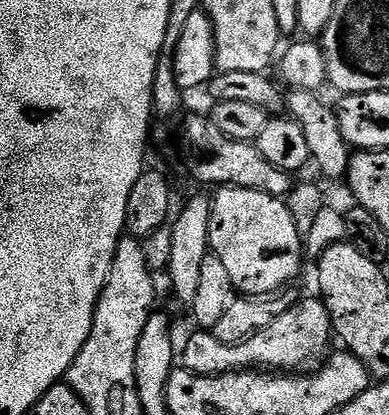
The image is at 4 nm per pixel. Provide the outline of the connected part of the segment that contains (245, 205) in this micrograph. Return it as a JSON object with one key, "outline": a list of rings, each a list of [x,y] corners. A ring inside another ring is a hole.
{"outline":[[[221,186],[212,197],[209,246],[223,262],[238,293],[245,298],[264,298],[282,291],[301,272],[303,237],[295,230],[284,199],[246,188]]]}

